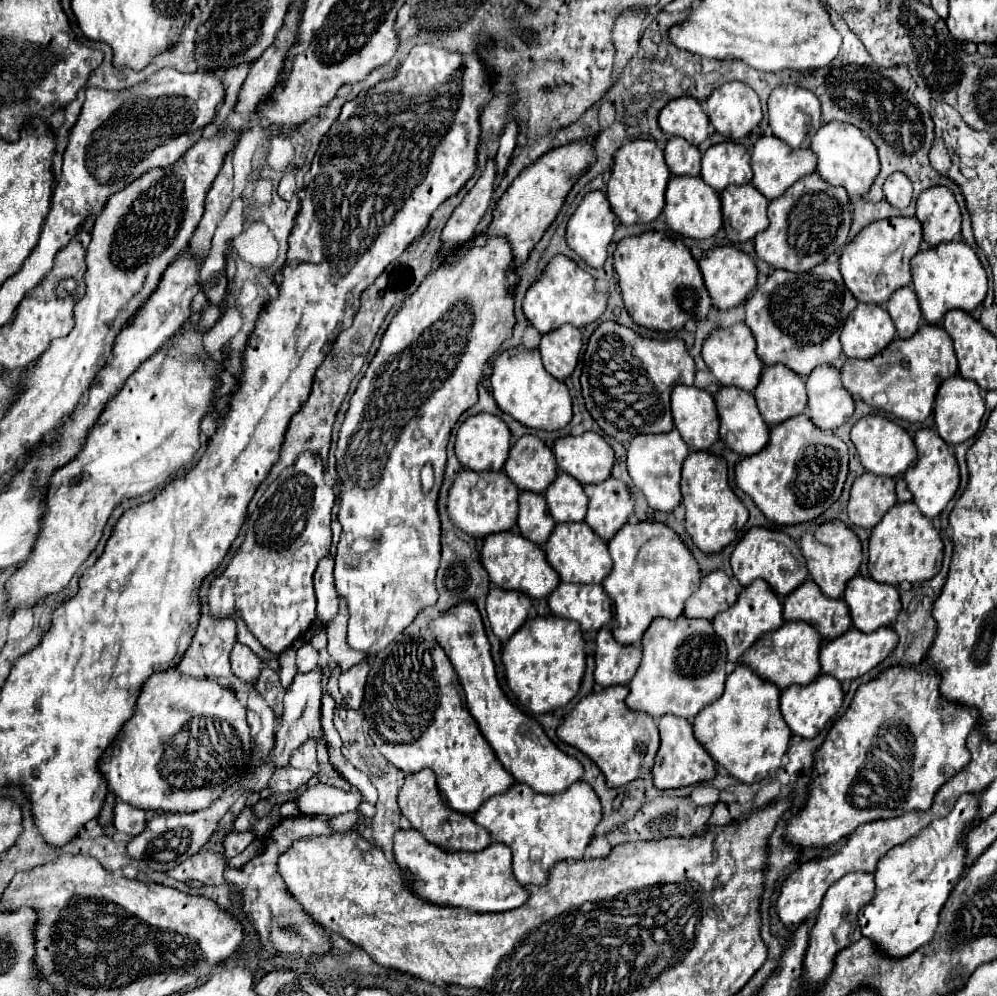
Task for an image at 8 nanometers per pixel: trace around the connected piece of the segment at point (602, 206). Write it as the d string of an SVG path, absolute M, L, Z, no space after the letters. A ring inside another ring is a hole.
M591 191L585 195L581 205L577 207L575 215L567 223L567 245L589 265L595 269L601 269L605 265L605 259L609 255L609 245L615 233L615 215L607 203L607 197L603 191Z

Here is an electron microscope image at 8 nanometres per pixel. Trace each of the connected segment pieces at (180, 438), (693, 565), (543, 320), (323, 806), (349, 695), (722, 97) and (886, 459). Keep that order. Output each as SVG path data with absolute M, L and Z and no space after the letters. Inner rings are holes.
M185 323L181 333L173 337L173 345L167 349L159 349L151 359L147 359L125 381L123 389L113 399L109 399L101 417L91 429L83 451L73 461L69 461L67 465L63 465L59 471L53 473L47 495L47 513L35 549L31 551L29 559L21 563L19 571L7 581L9 609L19 609L25 605L33 607L45 595L63 591L63 587L67 587L69 579L79 569L79 565L97 547L111 511L121 501L143 495L167 483L171 477L183 473L185 465L193 459L193 455L201 447L199 423L209 413L215 401L215 391L221 385L219 365L207 353L203 353L203 345L201 345L203 333L205 329L201 323L197 327ZM199 355L205 355L205 363L201 363Z
M625 523L609 541L609 551L613 557L613 571L603 579L603 589L611 597L615 609L617 623L611 623L611 631L619 643L637 645L653 619L677 619L683 615L685 601L699 589L701 571L689 547L663 523Z
M557 255L551 259L551 263L541 273L541 279L529 287L523 299L523 313L541 335L549 333L551 329L555 331L565 323L585 327L597 321L605 313L605 309L607 309L607 295L599 293L595 289L595 279L565 255Z
M315 783L315 785L305 785L305 789L293 799L293 803L299 807L301 813L339 815L339 813L357 811L363 799L361 793L341 791L327 783Z
M363 661L359 663L359 667L351 667L351 671L343 671L339 677L339 691L343 693L343 699L349 709L357 709L361 705L367 671L369 663Z
M739 81L725 83L711 93L707 115L715 131L733 141L747 137L763 117L757 93Z
M871 415L871 417L863 417L855 423L855 427L851 429L851 439L857 447L857 455L861 459L861 465L875 473L875 475L887 475L887 477L897 477L901 473L907 471L907 467L915 461L917 451L915 451L915 443L911 439L911 435L897 425L895 421L881 417L881 415Z

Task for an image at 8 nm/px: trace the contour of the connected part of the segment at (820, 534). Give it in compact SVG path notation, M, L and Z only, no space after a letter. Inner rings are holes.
M839 519L835 521L827 521L823 525L815 525L809 527L803 535L801 535L801 553L807 559L807 567L809 573L813 577L813 581L821 587L821 591L831 597L831 599L839 599L841 593L845 591L845 585L851 577L857 575L859 565L863 561L863 553L861 553L861 541L859 537Z

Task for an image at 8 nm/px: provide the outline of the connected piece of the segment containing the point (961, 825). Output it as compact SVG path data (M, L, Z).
M981 793L961 795L947 817L935 819L917 837L891 849L877 863L875 895L867 907L861 907L857 919L863 937L871 939L879 953L901 959L933 939L939 911L965 871L963 833L977 815L979 797Z

